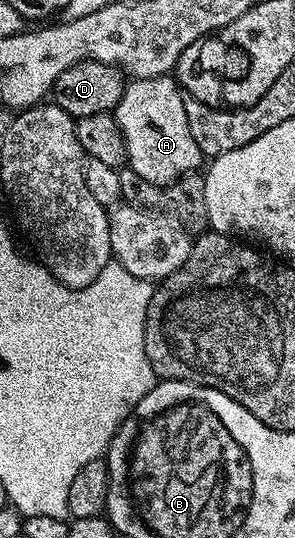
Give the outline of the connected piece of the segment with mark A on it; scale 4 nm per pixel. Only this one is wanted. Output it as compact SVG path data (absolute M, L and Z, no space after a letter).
M171 74L159 75L153 79L132 79L125 86L114 112L118 129L124 134L128 154L127 166L134 173L138 173L138 177L146 177L146 181L159 187L173 183L183 175L191 175L201 170L202 156L198 141L194 141L194 136L190 134L190 121L186 121L184 101L182 88Z

